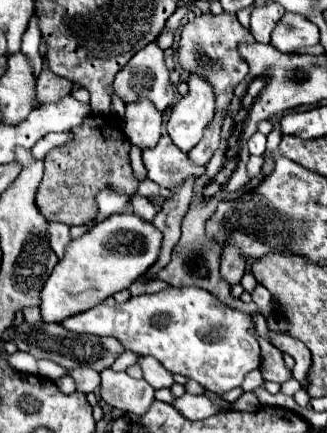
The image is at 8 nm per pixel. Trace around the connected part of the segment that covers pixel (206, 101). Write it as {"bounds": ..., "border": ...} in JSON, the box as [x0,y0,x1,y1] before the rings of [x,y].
{"bounds":[167,75,215,153],"border":[[[189,75],[189,93],[173,107],[167,123],[167,131],[173,143],[187,153],[203,139],[205,127],[213,121],[215,111],[215,91],[207,79],[201,75]]]}

